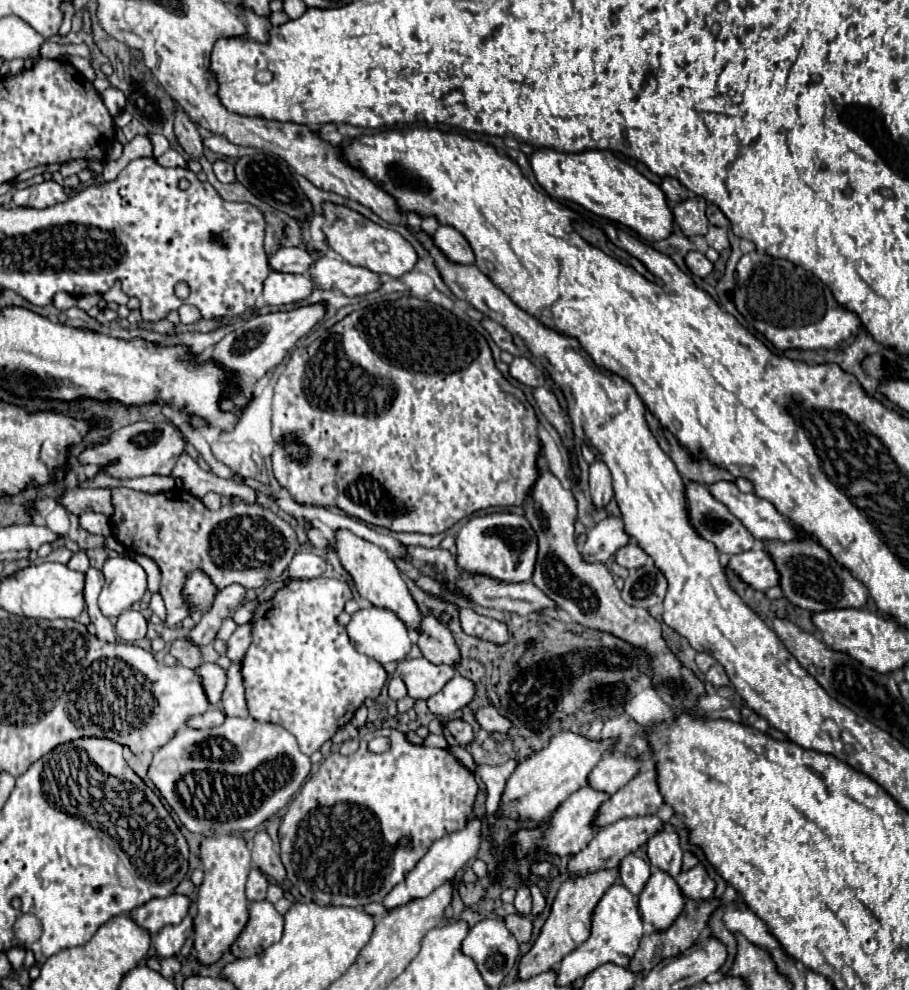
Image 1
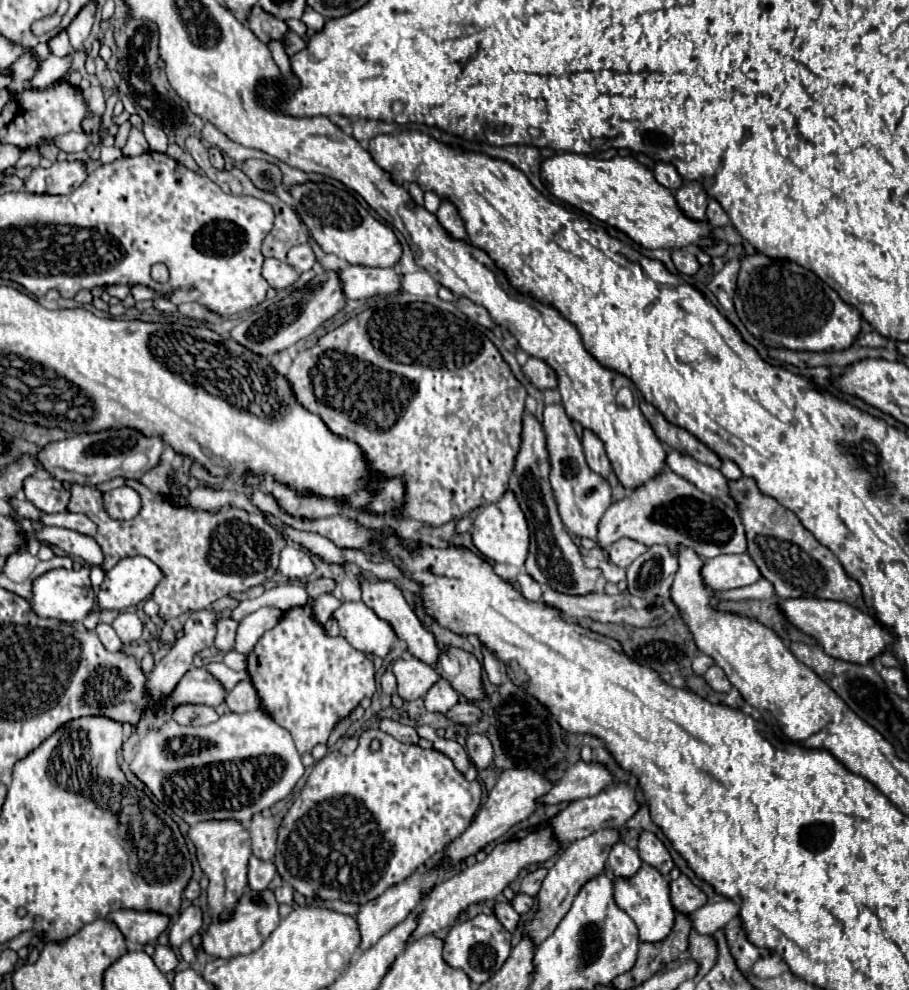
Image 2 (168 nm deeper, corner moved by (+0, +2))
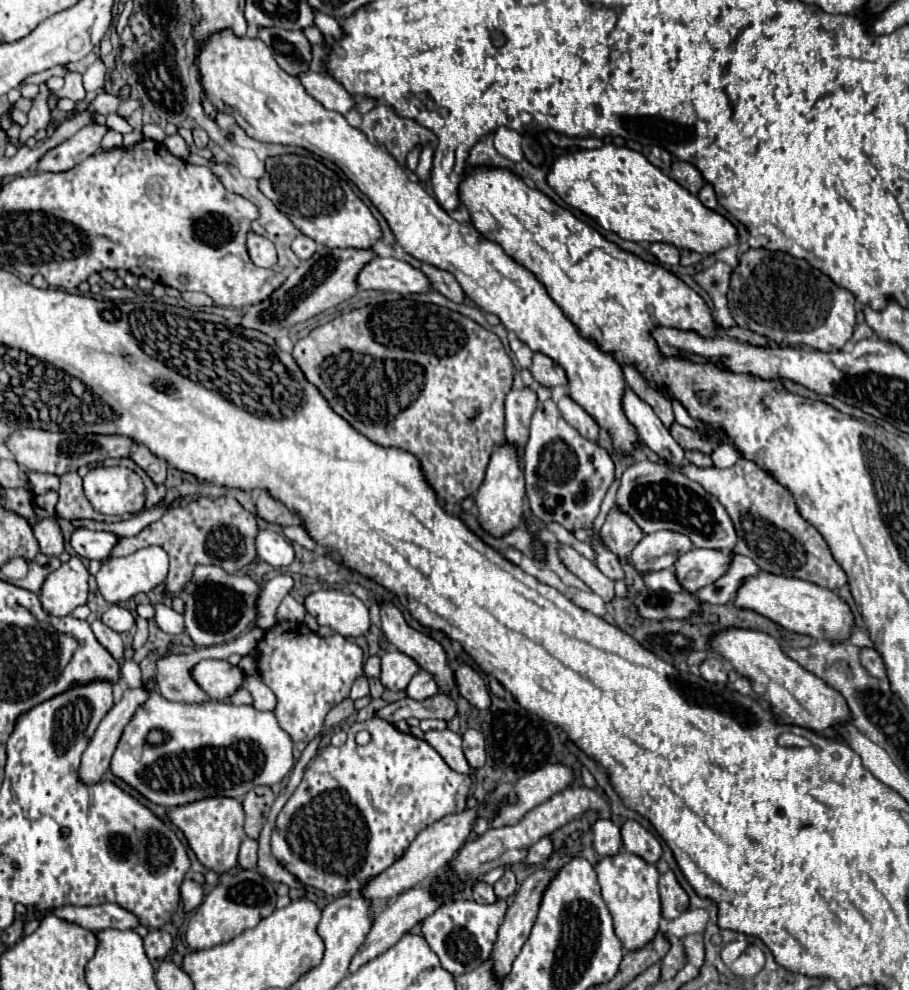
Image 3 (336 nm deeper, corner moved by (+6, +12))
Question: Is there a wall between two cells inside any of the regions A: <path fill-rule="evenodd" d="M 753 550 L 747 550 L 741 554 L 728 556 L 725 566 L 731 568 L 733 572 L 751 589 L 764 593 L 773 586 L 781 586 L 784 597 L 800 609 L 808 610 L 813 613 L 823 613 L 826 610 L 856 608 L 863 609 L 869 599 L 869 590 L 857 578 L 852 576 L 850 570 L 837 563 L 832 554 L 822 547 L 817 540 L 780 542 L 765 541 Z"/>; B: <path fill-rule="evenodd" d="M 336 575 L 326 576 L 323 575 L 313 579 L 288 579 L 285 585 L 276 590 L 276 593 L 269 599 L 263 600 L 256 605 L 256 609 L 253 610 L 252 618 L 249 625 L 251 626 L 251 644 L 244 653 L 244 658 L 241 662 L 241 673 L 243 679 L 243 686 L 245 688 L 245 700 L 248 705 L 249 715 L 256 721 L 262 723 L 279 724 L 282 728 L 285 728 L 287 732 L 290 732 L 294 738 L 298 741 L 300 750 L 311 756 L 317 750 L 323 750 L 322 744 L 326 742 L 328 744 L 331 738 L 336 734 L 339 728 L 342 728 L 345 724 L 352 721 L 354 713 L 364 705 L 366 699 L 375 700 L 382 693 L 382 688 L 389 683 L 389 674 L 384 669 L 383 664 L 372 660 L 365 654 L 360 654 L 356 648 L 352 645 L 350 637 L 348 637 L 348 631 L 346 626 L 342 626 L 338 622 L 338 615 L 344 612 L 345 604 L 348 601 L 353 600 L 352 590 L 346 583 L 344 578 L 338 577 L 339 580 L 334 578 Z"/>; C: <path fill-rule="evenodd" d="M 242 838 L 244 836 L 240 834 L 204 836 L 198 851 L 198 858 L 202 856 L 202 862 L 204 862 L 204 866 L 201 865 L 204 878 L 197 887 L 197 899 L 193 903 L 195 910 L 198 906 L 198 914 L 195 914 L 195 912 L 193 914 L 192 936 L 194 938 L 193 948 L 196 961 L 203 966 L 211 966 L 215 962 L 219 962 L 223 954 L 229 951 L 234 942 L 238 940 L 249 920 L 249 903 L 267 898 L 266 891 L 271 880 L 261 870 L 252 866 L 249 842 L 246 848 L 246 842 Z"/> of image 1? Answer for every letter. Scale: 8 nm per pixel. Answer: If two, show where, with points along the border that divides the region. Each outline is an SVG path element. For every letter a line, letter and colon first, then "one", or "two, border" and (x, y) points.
A: two, border (763, 545), (771, 555), (778, 571), (779, 585)
B: one
C: two, border (253, 867), (249, 871), (244, 886), (245, 897), (249, 902)

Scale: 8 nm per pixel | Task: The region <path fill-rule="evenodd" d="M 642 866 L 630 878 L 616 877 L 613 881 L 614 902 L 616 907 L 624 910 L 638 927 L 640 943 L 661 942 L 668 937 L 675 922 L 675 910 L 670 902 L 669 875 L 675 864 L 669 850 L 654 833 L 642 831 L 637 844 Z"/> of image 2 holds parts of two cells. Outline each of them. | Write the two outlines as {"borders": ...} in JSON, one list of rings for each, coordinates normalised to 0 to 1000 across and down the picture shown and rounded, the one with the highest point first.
{"borders":[[[[706,839],[701,855],[704,869],[722,877],[722,880],[726,881],[729,886],[736,887],[737,880],[740,879],[743,873],[737,866],[736,859],[726,847],[717,840]]],[[[706,872],[702,881],[693,887],[678,886],[674,890],[675,911],[686,919],[702,936],[704,953],[727,952],[735,946],[743,931],[743,919],[737,911],[736,889],[714,873]]]]}

